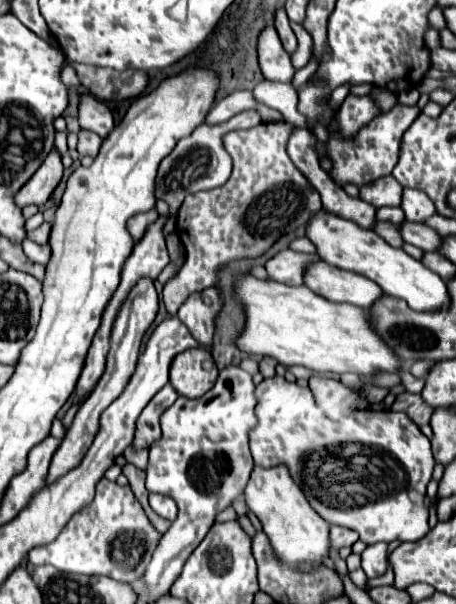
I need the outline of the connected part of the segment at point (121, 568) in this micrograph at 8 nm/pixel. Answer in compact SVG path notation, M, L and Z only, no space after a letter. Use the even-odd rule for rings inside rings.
M102 477L96 485L94 501L74 513L56 541L44 547L34 547L28 559L34 567L54 565L62 573L106 575L116 581L132 583L144 575L160 537L162 533L158 533L148 521L132 489Z

